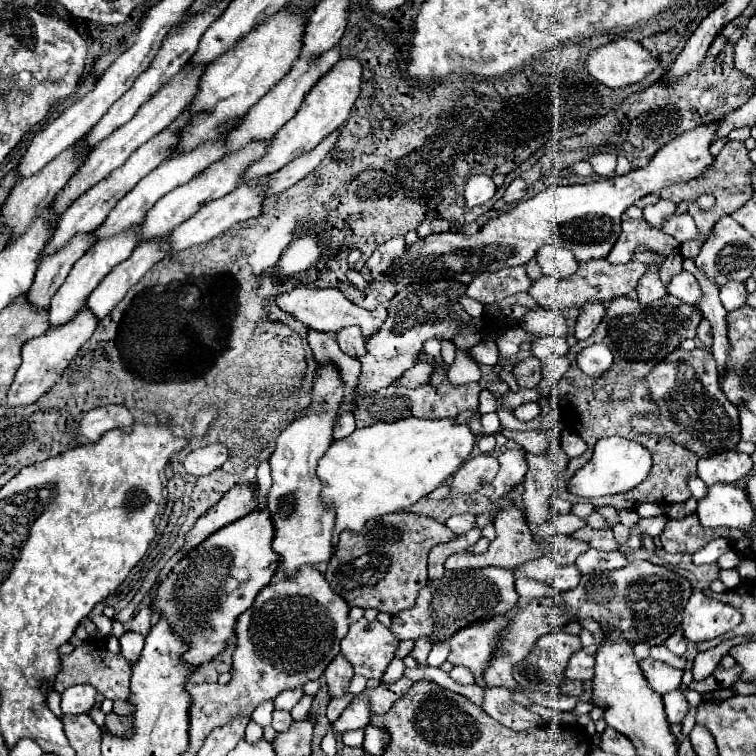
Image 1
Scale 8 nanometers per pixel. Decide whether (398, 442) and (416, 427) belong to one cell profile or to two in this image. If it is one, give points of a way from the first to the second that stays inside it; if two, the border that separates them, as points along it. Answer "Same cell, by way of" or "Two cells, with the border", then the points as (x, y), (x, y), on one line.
Same cell, by way of (407, 436)

